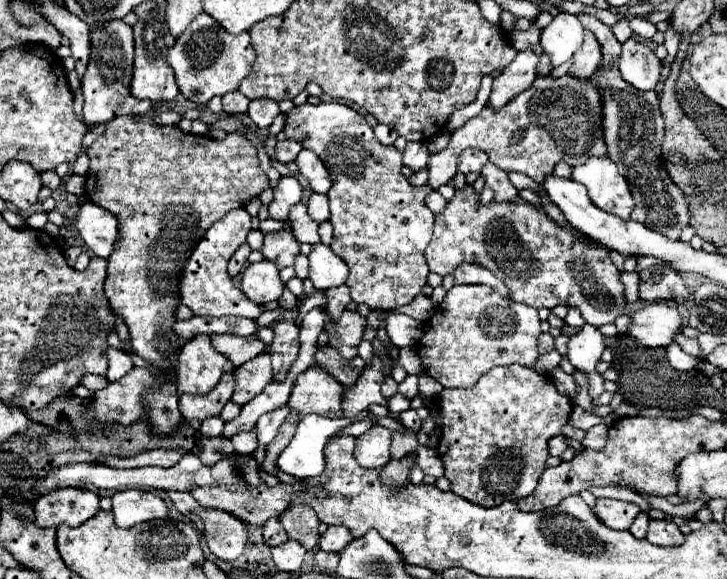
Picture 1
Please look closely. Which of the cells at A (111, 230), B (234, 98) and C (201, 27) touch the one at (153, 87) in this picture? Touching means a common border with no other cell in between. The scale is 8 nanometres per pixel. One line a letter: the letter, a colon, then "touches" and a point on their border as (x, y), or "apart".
A: apart
B: apart
C: touches (172, 68)

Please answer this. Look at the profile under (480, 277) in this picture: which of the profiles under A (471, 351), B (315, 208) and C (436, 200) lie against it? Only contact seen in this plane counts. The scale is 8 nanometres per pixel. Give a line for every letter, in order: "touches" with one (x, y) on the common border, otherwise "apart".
A: touches (481, 283)
B: apart
C: apart

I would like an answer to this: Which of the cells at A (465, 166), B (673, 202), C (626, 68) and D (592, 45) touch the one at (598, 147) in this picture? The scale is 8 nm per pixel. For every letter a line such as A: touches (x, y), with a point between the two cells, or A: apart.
A: touches (473, 148)
B: touches (602, 114)
C: apart
D: touches (578, 77)

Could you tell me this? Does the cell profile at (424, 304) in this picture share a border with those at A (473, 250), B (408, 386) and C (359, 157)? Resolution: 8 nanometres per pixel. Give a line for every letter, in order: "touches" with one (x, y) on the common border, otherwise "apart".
A: apart
B: apart
C: touches (408, 302)

